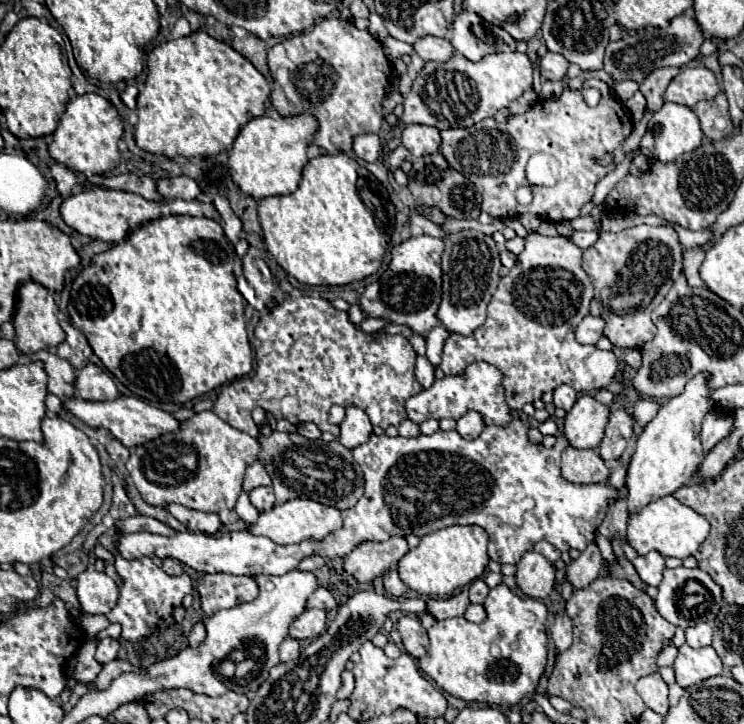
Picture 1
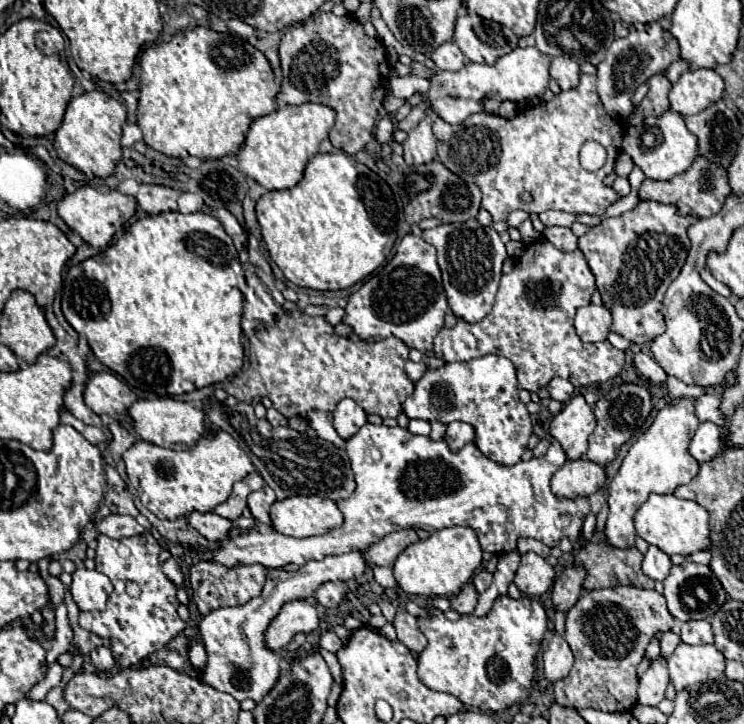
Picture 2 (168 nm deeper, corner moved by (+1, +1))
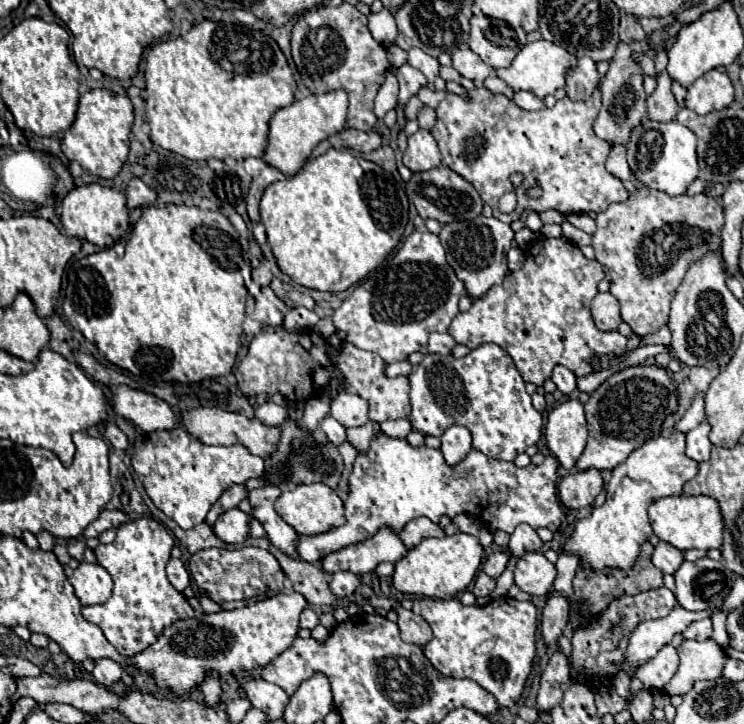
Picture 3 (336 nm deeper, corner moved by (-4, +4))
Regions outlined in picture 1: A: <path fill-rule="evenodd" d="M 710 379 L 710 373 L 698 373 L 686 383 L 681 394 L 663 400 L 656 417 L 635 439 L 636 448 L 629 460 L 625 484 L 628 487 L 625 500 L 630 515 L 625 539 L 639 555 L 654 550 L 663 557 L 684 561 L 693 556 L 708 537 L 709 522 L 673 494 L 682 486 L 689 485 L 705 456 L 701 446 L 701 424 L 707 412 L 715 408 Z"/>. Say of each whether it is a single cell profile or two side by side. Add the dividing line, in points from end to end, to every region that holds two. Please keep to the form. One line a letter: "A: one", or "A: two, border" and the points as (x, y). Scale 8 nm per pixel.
A: two, border (672, 495), (664, 495), (629, 513)

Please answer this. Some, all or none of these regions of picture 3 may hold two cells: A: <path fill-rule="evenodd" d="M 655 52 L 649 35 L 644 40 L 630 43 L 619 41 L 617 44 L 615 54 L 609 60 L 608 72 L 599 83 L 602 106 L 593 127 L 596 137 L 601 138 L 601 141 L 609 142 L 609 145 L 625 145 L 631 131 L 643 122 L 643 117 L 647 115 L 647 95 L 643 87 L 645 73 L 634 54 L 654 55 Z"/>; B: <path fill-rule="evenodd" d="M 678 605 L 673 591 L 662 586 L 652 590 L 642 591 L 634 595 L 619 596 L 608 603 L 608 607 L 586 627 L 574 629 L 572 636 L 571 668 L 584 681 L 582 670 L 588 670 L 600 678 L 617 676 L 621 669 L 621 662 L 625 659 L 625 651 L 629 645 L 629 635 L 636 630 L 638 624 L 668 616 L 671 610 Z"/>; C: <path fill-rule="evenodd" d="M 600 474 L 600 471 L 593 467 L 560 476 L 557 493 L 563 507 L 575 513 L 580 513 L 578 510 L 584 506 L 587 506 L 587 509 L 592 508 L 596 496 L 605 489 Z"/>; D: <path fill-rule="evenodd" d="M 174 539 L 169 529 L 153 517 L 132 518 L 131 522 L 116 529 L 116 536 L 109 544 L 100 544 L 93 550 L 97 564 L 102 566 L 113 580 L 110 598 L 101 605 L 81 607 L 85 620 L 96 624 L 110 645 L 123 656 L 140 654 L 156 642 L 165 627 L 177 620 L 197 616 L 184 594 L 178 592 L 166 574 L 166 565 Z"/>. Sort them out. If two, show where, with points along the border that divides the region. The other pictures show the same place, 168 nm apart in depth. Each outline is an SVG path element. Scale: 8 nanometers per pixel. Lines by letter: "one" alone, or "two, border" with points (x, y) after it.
A: one
B: one
C: one
D: one

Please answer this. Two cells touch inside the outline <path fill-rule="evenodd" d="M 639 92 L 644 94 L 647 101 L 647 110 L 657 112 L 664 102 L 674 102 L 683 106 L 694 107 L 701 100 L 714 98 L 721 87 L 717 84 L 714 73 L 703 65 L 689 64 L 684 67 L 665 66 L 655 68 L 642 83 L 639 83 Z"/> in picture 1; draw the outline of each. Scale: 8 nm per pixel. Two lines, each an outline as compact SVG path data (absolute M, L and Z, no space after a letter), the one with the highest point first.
M689 64L681 67L680 73L668 84L664 98L667 102L694 107L701 100L714 98L720 91L721 87L709 68Z
M673 66L655 68L642 83L639 83L639 92L646 98L648 111L657 112L664 105L666 87L680 73L680 70L681 67Z

